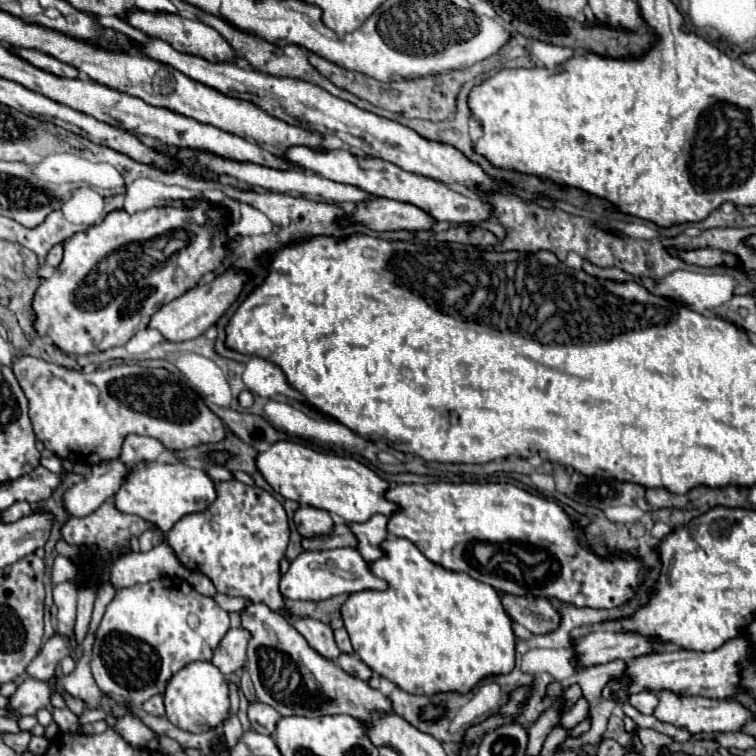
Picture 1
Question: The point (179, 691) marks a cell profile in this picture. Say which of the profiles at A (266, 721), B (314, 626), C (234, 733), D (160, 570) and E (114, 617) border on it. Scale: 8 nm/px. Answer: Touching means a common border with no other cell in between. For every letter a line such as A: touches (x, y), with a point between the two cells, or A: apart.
A: apart
B: apart
C: touches (223, 721)
D: apart
E: touches (182, 668)

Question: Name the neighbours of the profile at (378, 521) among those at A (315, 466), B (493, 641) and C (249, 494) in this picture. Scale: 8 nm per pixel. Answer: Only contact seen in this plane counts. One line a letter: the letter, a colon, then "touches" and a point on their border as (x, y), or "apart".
A: touches (370, 518)
B: touches (382, 549)
C: apart

